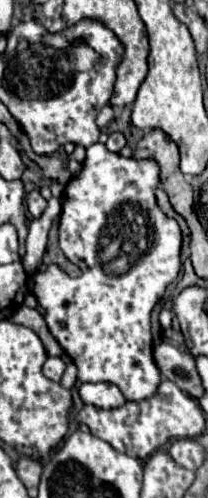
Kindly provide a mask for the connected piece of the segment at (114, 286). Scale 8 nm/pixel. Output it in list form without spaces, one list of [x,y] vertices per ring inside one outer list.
[[[103,143],[87,147],[87,159],[79,177],[71,179],[63,193],[59,225],[59,245],[67,259],[81,269],[79,279],[67,277],[55,265],[29,277],[29,291],[37,297],[51,335],[77,365],[79,383],[113,383],[127,401],[143,401],[155,395],[161,373],[153,361],[153,339],[149,315],[167,285],[179,275],[181,229],[169,219],[155,201],[159,167],[153,159],[137,161],[109,153]]]

